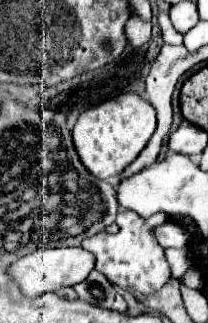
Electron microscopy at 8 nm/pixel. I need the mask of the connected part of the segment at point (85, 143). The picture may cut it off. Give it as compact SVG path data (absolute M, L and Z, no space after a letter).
M121 93L119 97L103 101L101 105L95 105L79 115L73 127L73 145L85 169L93 177L109 179L119 175L135 161L135 157L143 151L149 137L153 135L155 127L157 117L151 103L137 93Z

